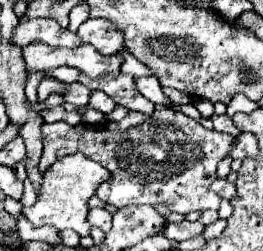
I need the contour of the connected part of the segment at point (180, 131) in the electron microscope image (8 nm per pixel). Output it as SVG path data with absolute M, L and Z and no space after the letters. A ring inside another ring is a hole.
M155 106L151 116L129 112L121 122L103 120L99 124L79 124L71 126L67 122L53 122L41 126L43 134L43 156L39 170L47 172L53 162L67 154L81 152L87 158L105 166L113 178L103 182L99 188L99 198L105 204L117 208L131 204L165 204L177 214L189 214L193 210L219 210L221 198L209 188L217 178L217 164L229 154L235 138L217 130L207 130L199 122L187 118L179 110L165 106ZM175 158L171 166L171 190L169 192L169 160Z

